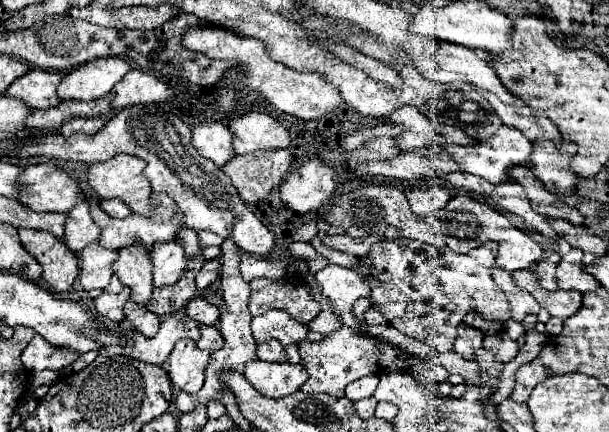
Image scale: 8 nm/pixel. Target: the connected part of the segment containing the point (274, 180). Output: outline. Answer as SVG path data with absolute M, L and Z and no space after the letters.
M289 149L277 151L257 151L247 155L237 155L223 171L231 177L239 195L247 203L263 201L271 191L279 189L281 181L287 177L293 163L293 153Z

